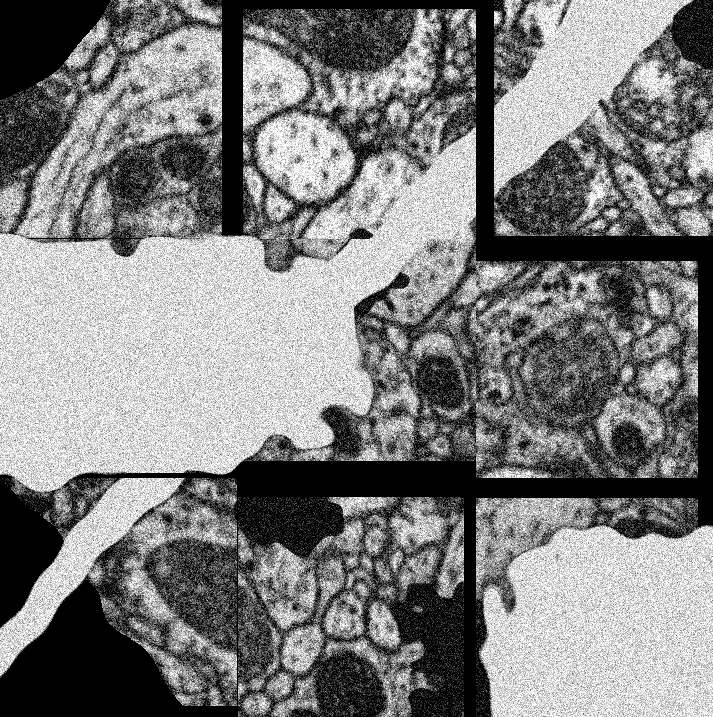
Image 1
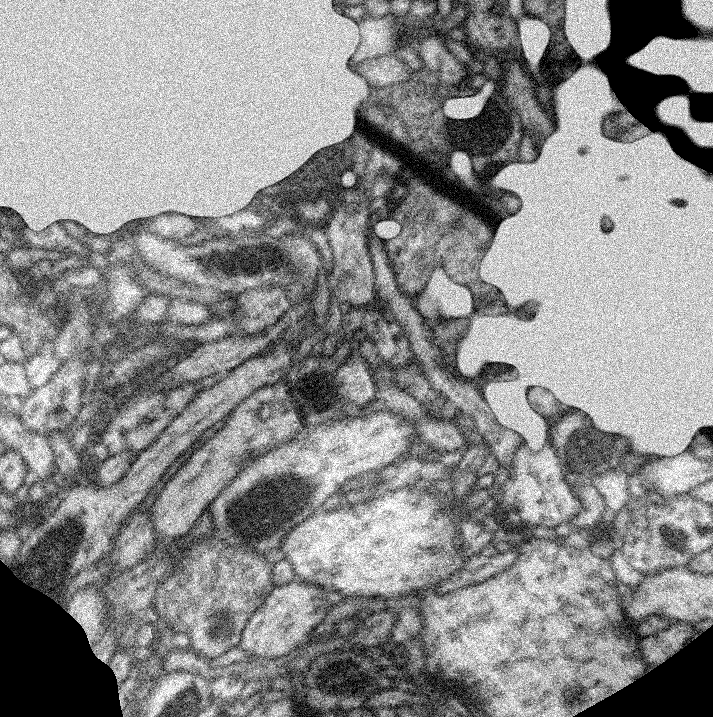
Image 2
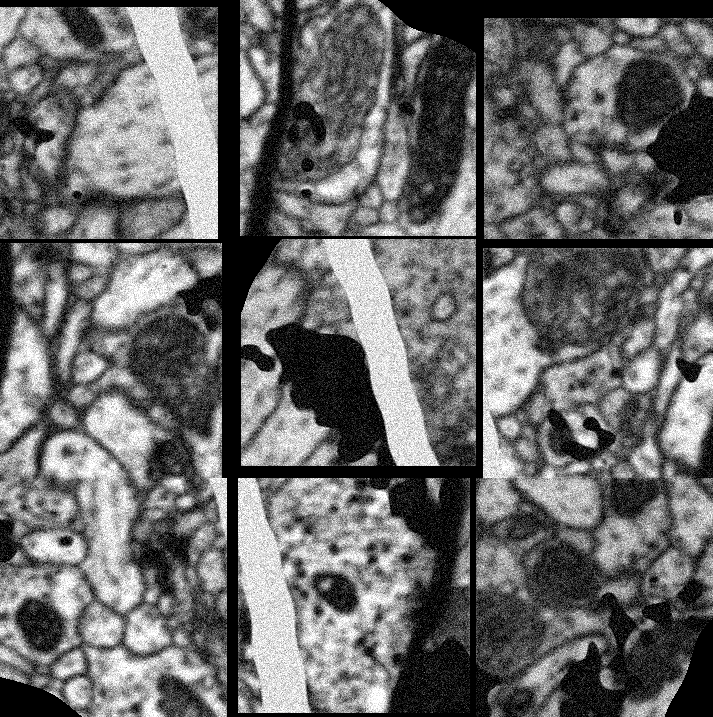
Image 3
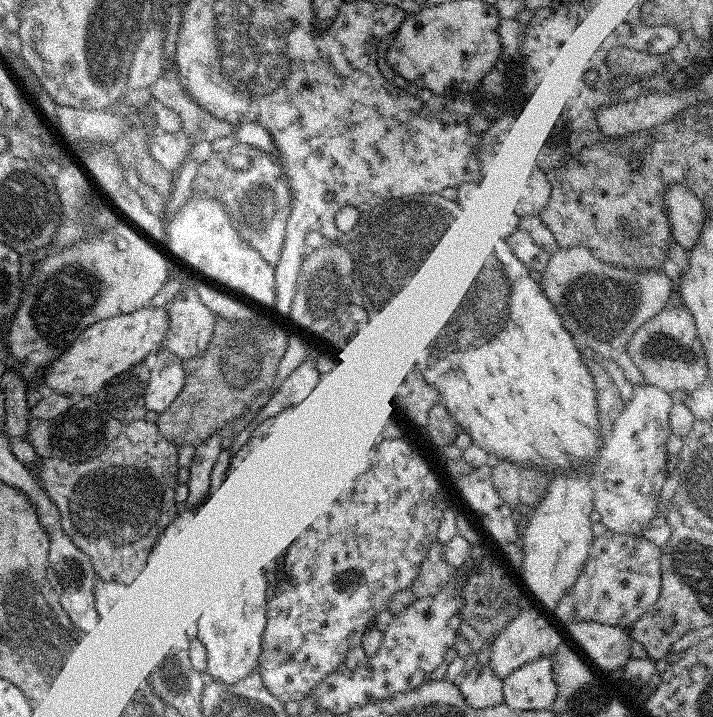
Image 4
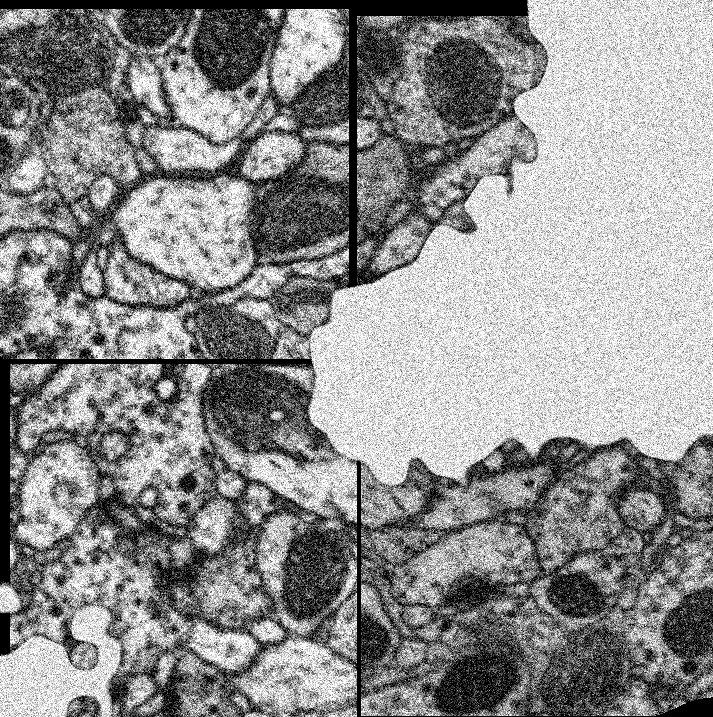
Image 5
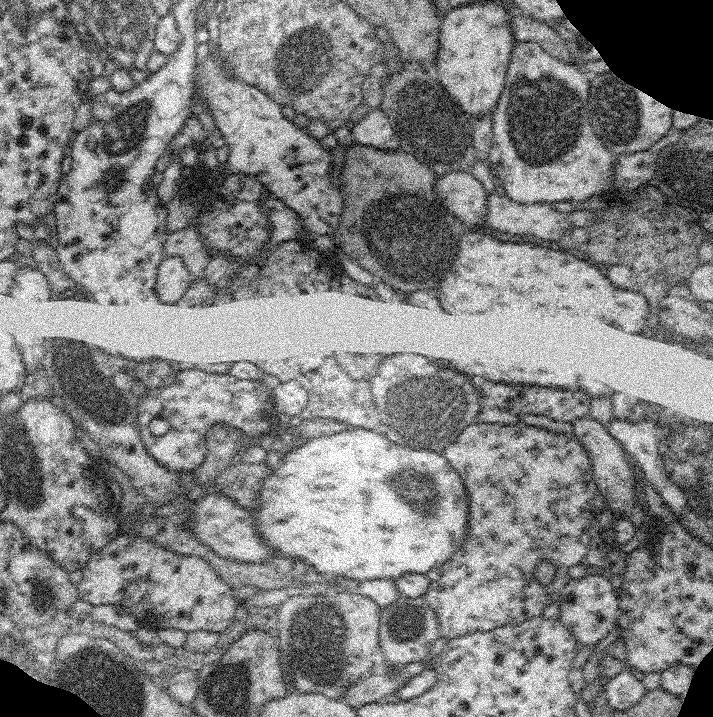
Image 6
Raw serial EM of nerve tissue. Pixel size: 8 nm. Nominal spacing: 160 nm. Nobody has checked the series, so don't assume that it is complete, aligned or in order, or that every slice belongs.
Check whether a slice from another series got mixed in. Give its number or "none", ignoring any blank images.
2

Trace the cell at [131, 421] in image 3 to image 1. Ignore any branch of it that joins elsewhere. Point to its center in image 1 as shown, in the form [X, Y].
[194, 77]

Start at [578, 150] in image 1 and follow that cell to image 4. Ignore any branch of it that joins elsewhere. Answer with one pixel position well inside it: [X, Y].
[248, 183]

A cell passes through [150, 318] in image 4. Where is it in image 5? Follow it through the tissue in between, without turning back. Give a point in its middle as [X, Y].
[311, 37]

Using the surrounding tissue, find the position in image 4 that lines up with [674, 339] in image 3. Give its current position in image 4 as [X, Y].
[305, 276]

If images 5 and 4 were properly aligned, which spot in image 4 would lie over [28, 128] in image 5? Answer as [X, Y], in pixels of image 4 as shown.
[89, 79]

